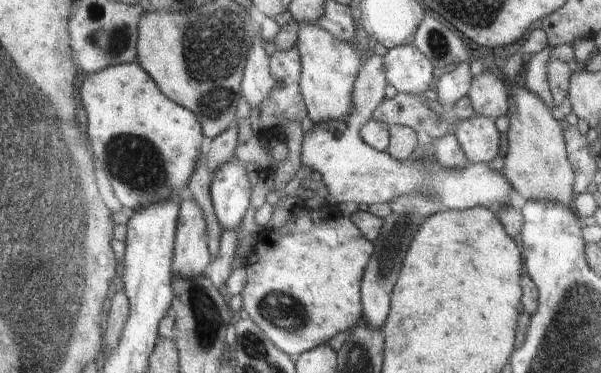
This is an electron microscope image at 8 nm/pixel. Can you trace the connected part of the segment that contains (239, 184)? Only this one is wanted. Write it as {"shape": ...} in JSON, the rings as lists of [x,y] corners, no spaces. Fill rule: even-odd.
{"shape":[[[227,161],[216,170],[212,184],[214,203],[225,229],[236,230],[250,206],[252,186],[245,167]]]}

